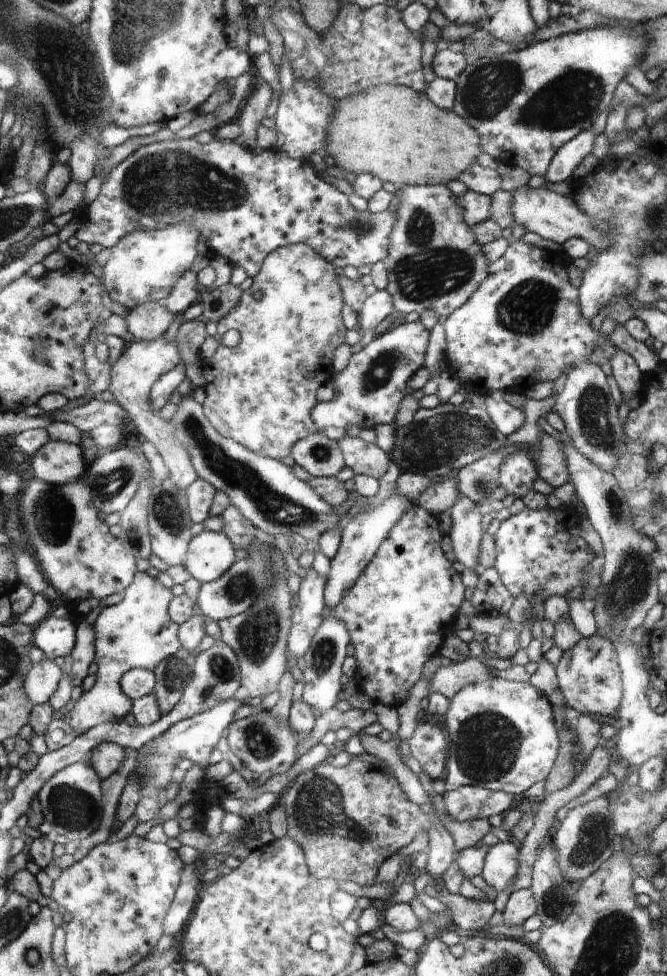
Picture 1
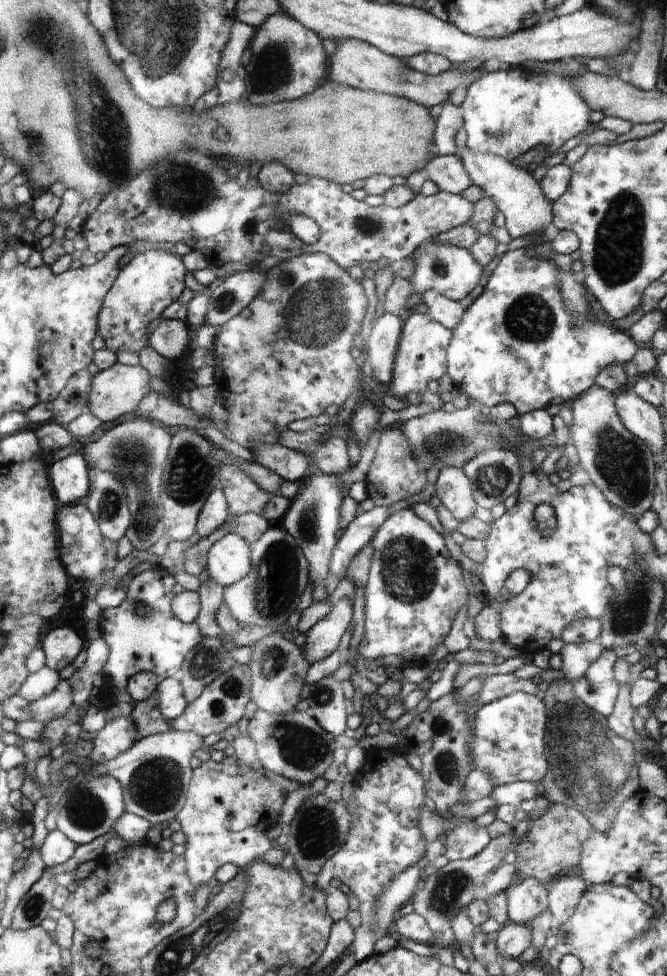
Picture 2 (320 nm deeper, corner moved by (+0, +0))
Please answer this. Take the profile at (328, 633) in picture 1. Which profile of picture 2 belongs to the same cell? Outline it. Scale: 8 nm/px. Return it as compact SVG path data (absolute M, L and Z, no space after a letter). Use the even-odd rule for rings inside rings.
M328 674L328 678L321 678L316 684L314 684L312 690L314 691L306 690L305 692L309 706L307 712L318 721L318 724L320 724L326 732L329 732L334 736L343 734L344 730L347 729L347 712L344 705L345 697L340 682L338 682L334 676Z

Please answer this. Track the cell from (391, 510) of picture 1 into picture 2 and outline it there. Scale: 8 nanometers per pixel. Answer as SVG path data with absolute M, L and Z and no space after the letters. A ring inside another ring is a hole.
M346 602L332 604L333 608L305 634L307 639L301 646L303 655L310 664L332 656L344 636L346 627L351 625L352 606Z

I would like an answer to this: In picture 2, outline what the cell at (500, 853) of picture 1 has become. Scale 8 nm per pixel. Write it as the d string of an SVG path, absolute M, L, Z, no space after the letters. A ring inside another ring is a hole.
M530 877L524 880L516 880L513 885L506 890L507 909L509 922L521 925L530 924L539 914L549 910L547 899L548 887L544 886L539 880Z

